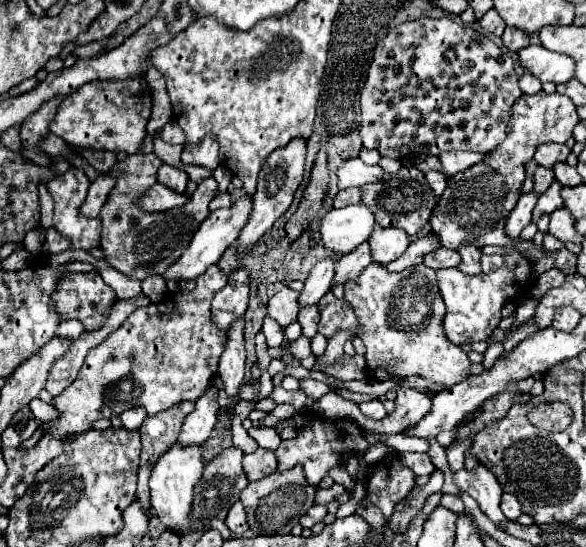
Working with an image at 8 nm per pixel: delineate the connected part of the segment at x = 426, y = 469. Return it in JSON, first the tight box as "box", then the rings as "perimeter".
{"box":[401,453,435,475],"perimeter":[[[403,453],[401,463],[415,471],[415,475],[431,475],[435,471],[435,465],[427,453]]]}

